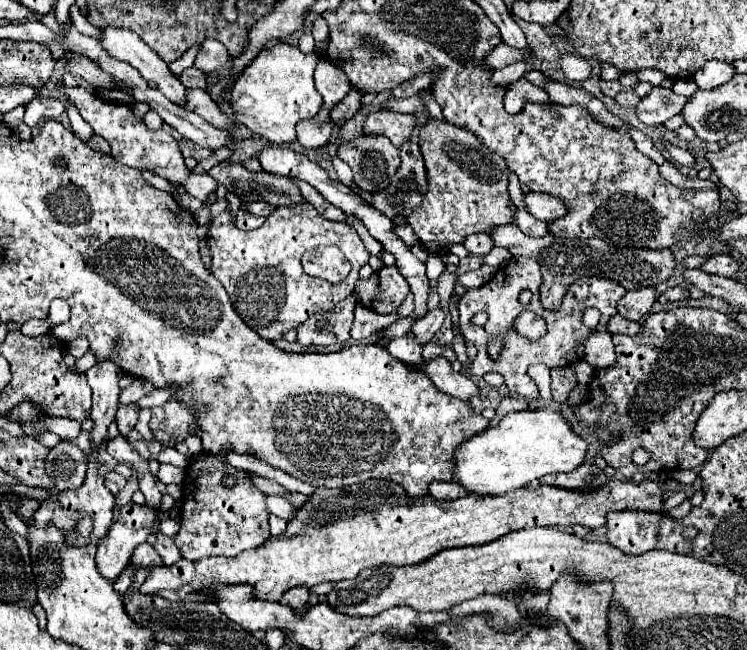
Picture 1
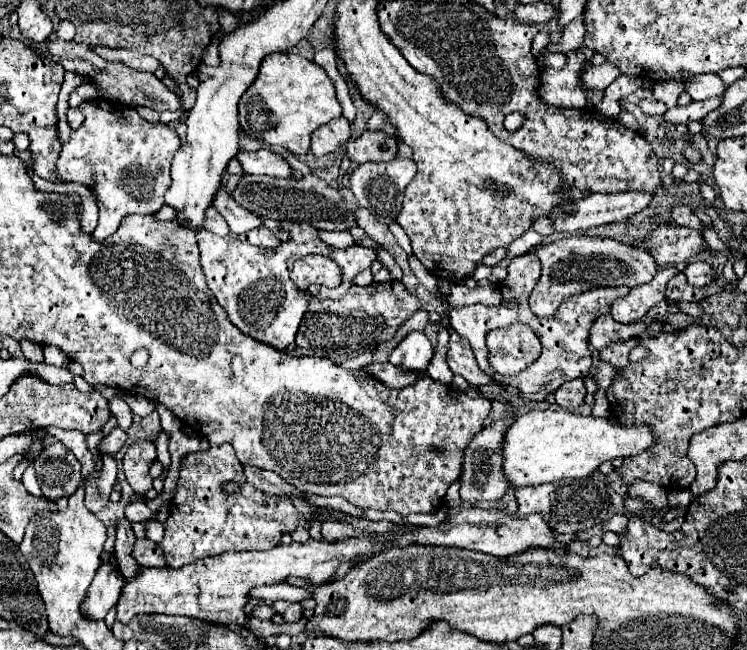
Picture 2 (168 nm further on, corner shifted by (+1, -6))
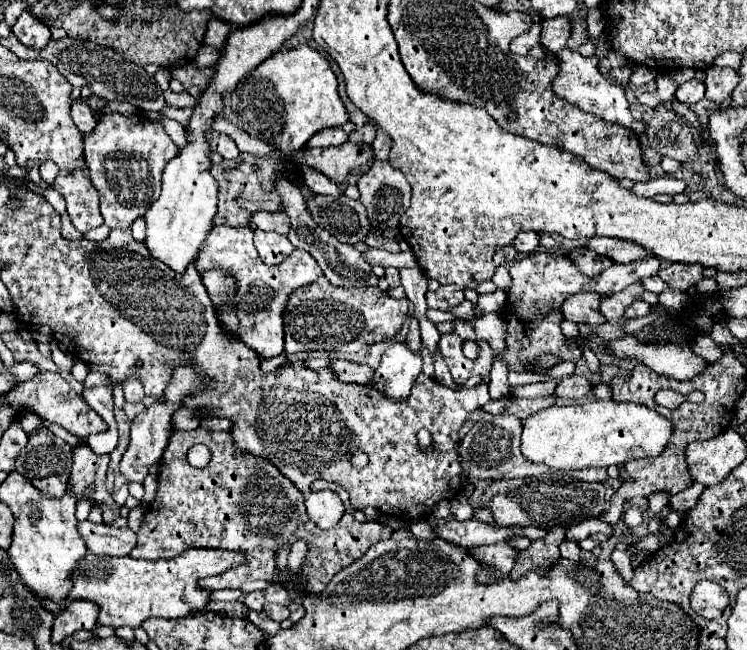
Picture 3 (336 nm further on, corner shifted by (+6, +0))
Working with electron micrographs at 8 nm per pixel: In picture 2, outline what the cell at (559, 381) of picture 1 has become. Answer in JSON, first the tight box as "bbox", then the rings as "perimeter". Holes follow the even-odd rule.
{"bbox":[553,378,585,410],"perimeter":[[[577,378],[577,380],[569,380],[569,382],[561,384],[561,388],[557,388],[557,392],[553,396],[555,396],[555,402],[557,402],[559,408],[577,410],[583,404],[583,398],[585,398],[583,380]]]}

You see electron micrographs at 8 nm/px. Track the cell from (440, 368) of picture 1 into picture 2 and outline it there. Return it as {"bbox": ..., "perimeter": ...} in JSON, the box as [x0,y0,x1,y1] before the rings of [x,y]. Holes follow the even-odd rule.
{"bbox":[365,362,425,388],"perimeter":[[[371,362],[365,366],[365,372],[371,372],[371,376],[377,376],[383,384],[393,386],[393,388],[403,388],[403,386],[415,384],[421,376],[425,376],[423,372],[401,372],[401,368],[391,366],[389,362],[385,362],[385,364]]]}

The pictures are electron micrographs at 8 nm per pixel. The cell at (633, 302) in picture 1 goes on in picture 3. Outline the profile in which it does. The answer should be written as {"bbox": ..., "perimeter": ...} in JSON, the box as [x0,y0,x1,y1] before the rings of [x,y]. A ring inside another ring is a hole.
{"bbox":[600,282,644,320],"perimeter":[[[634,282],[630,288],[614,294],[614,296],[608,296],[608,298],[602,298],[600,302],[600,314],[606,318],[606,320],[618,320],[622,318],[624,310],[644,292],[642,284],[640,282]]]}

